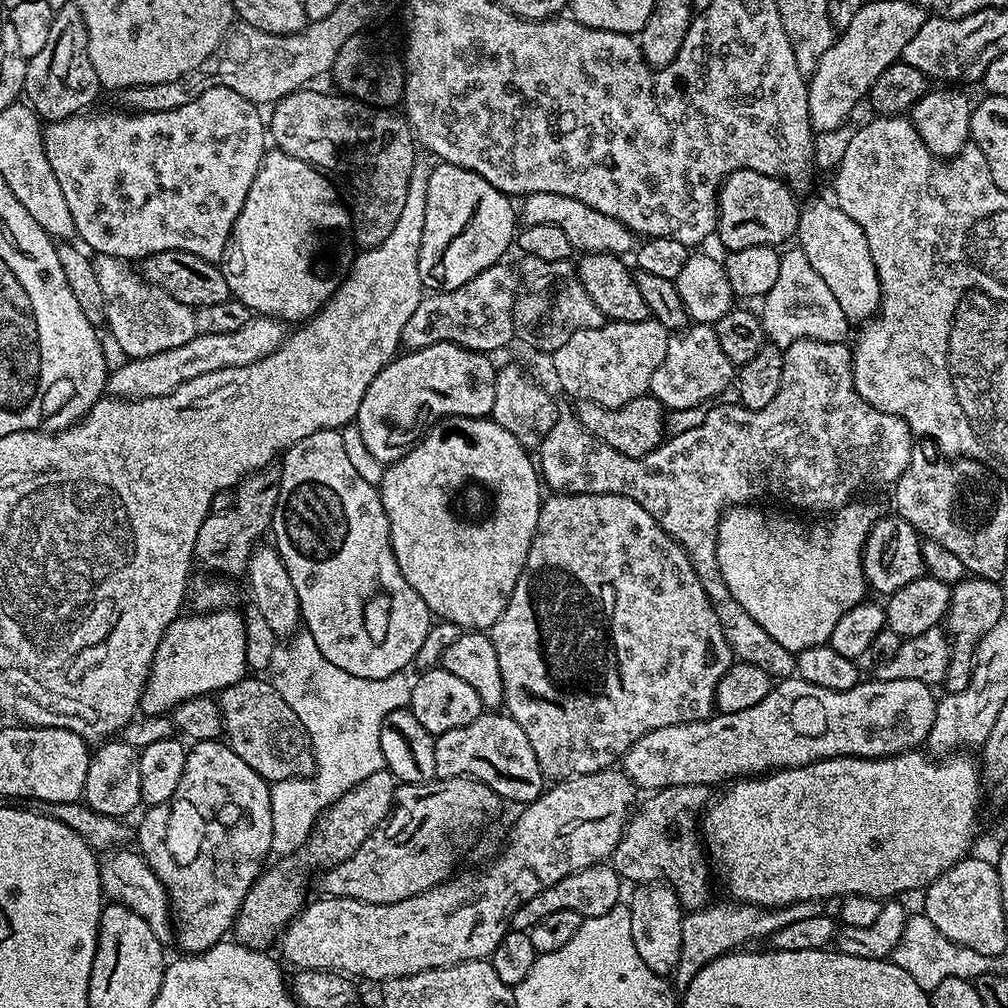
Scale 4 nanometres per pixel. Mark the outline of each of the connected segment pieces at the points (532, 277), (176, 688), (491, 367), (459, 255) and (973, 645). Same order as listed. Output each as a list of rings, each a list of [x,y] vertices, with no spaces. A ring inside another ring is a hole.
[[[533,256],[521,259],[518,291],[512,321],[517,341],[529,344],[536,352],[557,352],[574,334],[587,328],[600,328],[606,318],[580,282],[578,268],[571,259],[562,262],[542,262]]]
[[[224,608],[214,612],[204,612],[204,613],[193,613],[186,616],[179,616],[174,622],[167,627],[166,634],[162,636],[162,642],[158,644],[158,650],[155,651],[155,656],[152,659],[151,670],[148,672],[147,682],[144,684],[143,694],[140,695],[140,707],[139,711],[143,712],[148,716],[160,716],[164,713],[169,713],[173,708],[177,706],[182,701],[189,700],[192,697],[196,696],[205,696],[221,692],[226,687],[230,687],[235,683],[238,683],[240,680],[245,678],[248,670],[246,670],[246,664],[248,662],[248,654],[246,652],[246,624],[237,611],[236,608]]]
[[[435,344],[425,348],[405,351],[388,361],[384,369],[370,382],[362,406],[354,425],[361,431],[366,447],[385,466],[400,460],[414,445],[420,443],[425,432],[434,421],[439,422],[449,416],[487,417],[494,406],[494,386],[497,365],[491,364],[483,352],[472,352],[457,344]]]
[[[443,162],[433,167],[426,186],[426,222],[418,254],[418,274],[432,292],[458,290],[494,262],[492,212],[508,212],[513,201],[486,178]]]
[[[965,578],[959,584],[951,585],[952,597],[946,617],[946,635],[950,641],[952,653],[943,682],[943,687],[948,692],[957,692],[967,686],[980,639],[990,634],[990,629],[996,625],[998,618],[1002,618],[1002,606],[1006,603],[1006,596],[999,588],[1000,586],[997,581],[979,578]]]

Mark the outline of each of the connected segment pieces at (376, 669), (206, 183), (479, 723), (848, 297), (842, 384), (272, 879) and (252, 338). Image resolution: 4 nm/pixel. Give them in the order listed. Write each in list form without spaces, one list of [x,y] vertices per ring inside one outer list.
[[[323,428],[302,438],[283,453],[283,460],[284,464],[279,465],[280,493],[272,511],[270,532],[276,535],[274,547],[290,574],[290,582],[294,582],[303,627],[314,638],[318,650],[346,674],[377,680],[405,671],[422,642],[426,642],[434,617],[426,602],[418,598],[418,590],[398,570],[379,487],[366,482],[354,470],[345,451],[343,434],[334,428]]]
[[[215,88],[214,90],[206,90],[206,94],[198,94],[198,98],[194,98],[194,102],[186,102],[186,106],[178,106],[178,110],[166,110],[165,112],[136,112],[135,114],[125,114],[123,111],[120,112],[96,112],[93,116],[86,116],[90,114],[72,115],[66,117],[64,120],[53,120],[43,129],[46,158],[50,162],[50,170],[54,170],[54,178],[58,178],[58,186],[62,186],[62,195],[66,197],[66,206],[70,206],[70,218],[74,218],[77,237],[79,237],[81,241],[84,239],[85,242],[89,244],[87,247],[91,249],[93,253],[116,256],[118,259],[125,262],[139,262],[150,254],[158,254],[166,250],[193,252],[194,254],[198,254],[198,258],[202,258],[203,260],[211,260],[213,262],[223,261],[224,248],[228,245],[232,227],[238,218],[238,214],[242,210],[242,202],[246,202],[246,194],[250,194],[250,182],[254,182],[254,174],[258,174],[260,163],[266,151],[266,145],[264,145],[264,140],[266,144],[266,120],[263,115],[260,117],[261,109],[257,107],[257,105],[250,103],[246,98],[242,98],[242,94],[234,94],[234,90],[230,90],[229,88]]]
[[[485,710],[470,726],[458,726],[458,730],[446,730],[446,734],[437,736],[434,766],[439,779],[470,776],[490,786],[501,801],[513,800],[519,806],[534,803],[546,788],[546,773],[534,754],[534,746],[530,746],[530,738],[526,738],[526,730],[500,710]]]
[[[812,200],[799,209],[796,217],[795,239],[810,266],[818,273],[818,278],[830,286],[834,298],[838,298],[838,306],[842,306],[842,314],[846,314],[849,322],[867,322],[880,310],[880,283],[876,267],[870,258],[870,250],[866,246],[866,234],[862,234],[862,226],[854,222],[836,207],[835,203],[824,200]]]
[[[795,340],[789,348],[783,349],[783,353],[782,382],[778,386],[778,394],[774,394],[774,402],[770,402],[770,406],[762,406],[762,410],[750,410],[739,402],[733,402],[733,404],[717,403],[708,408],[706,418],[702,418],[702,422],[698,422],[698,426],[685,432],[669,435],[664,443],[650,454],[638,458],[630,458],[626,454],[620,454],[620,468],[616,468],[616,472],[612,472],[612,480],[600,480],[600,491],[598,491],[598,494],[618,494],[621,496],[624,488],[620,488],[620,476],[624,476],[624,484],[628,484],[628,495],[625,498],[631,503],[642,506],[642,510],[646,510],[655,518],[658,526],[662,526],[662,530],[671,540],[676,541],[688,551],[698,582],[702,582],[702,590],[706,590],[706,598],[712,604],[714,614],[718,616],[719,632],[726,634],[726,642],[732,647],[733,657],[745,664],[762,666],[762,670],[766,670],[768,675],[773,678],[791,677],[796,671],[796,658],[790,650],[786,650],[786,646],[778,646],[778,642],[774,642],[774,638],[770,638],[770,634],[766,634],[766,630],[762,630],[762,626],[758,626],[758,622],[754,622],[754,618],[750,618],[750,614],[746,614],[746,610],[742,610],[742,606],[738,606],[738,598],[734,598],[734,594],[730,594],[730,586],[726,586],[726,582],[722,578],[722,570],[718,570],[718,558],[716,557],[716,531],[720,525],[721,516],[737,504],[751,505],[753,502],[763,501],[760,500],[763,496],[769,496],[772,500],[781,500],[782,503],[789,504],[792,508],[805,508],[808,512],[820,512],[816,514],[831,514],[849,503],[855,497],[852,495],[862,491],[863,488],[872,488],[875,484],[895,485],[906,470],[906,466],[910,466],[914,447],[914,434],[908,429],[905,420],[898,416],[879,412],[858,394],[852,377],[852,348],[847,343],[831,344],[817,340]]]
[[[388,769],[375,771],[322,812],[306,843],[292,854],[273,861],[274,864],[265,867],[254,881],[232,927],[235,941],[256,951],[269,949],[269,945],[279,939],[279,935],[305,907],[305,875],[310,868],[323,870],[350,858],[390,813],[397,787],[396,778]]]
[[[257,315],[250,322],[246,322],[242,330],[234,330],[234,334],[197,334],[184,346],[176,346],[150,357],[129,359],[120,369],[110,372],[107,391],[116,398],[144,400],[148,396],[170,394],[178,386],[190,382],[190,378],[198,378],[214,370],[250,366],[280,349],[286,339],[284,328],[285,325],[281,321],[271,316]]]

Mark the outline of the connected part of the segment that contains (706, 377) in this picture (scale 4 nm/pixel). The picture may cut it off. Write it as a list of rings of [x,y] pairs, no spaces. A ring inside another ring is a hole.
[[[693,323],[683,332],[669,335],[666,358],[662,358],[662,366],[654,370],[648,392],[665,409],[677,412],[715,401],[715,396],[730,388],[733,380],[734,366],[718,346],[715,327],[711,324]]]

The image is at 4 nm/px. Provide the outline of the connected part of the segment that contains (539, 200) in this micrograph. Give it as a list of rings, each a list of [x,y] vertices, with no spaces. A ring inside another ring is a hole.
[[[539,192],[523,197],[521,204],[524,204],[520,208],[519,223],[521,225],[538,226],[539,224],[545,224],[546,226],[559,226],[566,234],[570,246],[577,253],[611,252],[613,254],[625,254],[624,252],[629,251],[628,253],[631,253],[633,251],[633,233],[629,232],[617,220],[612,220],[606,214],[586,206],[586,202],[578,202],[578,198],[570,198],[566,194]]]

